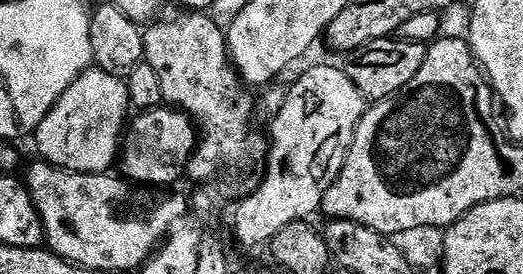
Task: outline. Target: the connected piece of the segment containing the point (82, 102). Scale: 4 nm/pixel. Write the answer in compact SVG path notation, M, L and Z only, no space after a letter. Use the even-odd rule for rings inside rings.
M98 67L86 69L71 84L69 91L57 99L35 130L33 142L39 148L38 156L71 173L107 173L120 156L121 138L129 121L127 109L131 108L124 78L109 75Z

